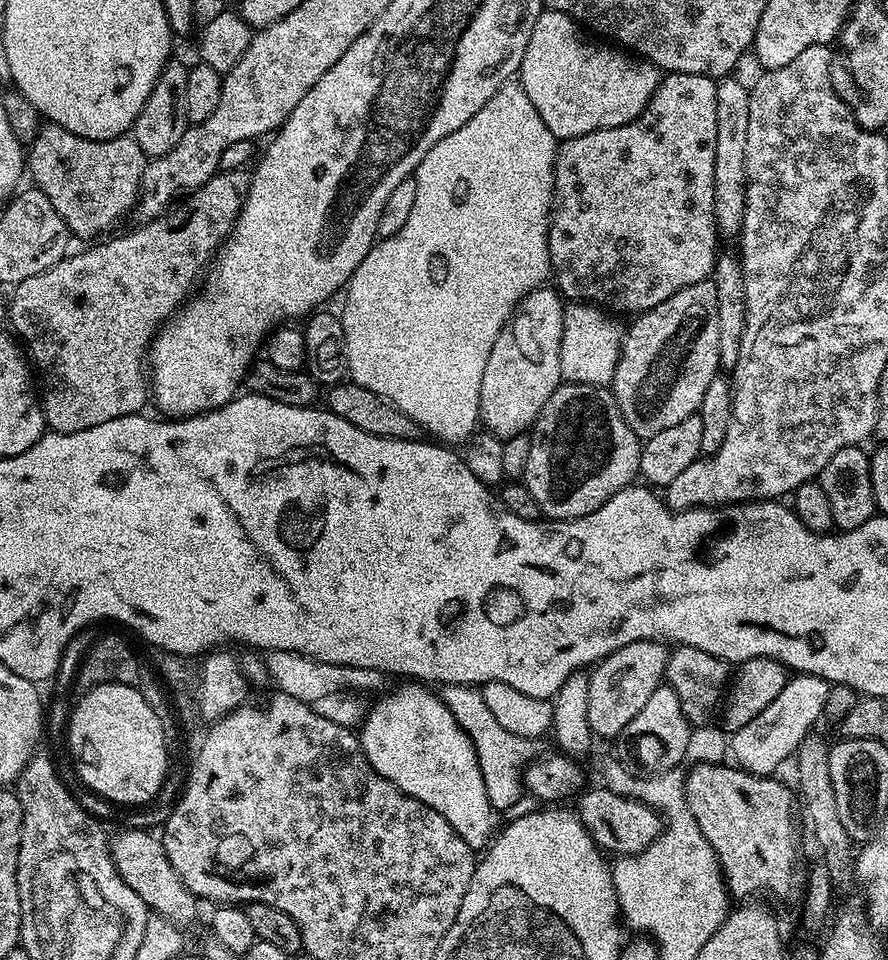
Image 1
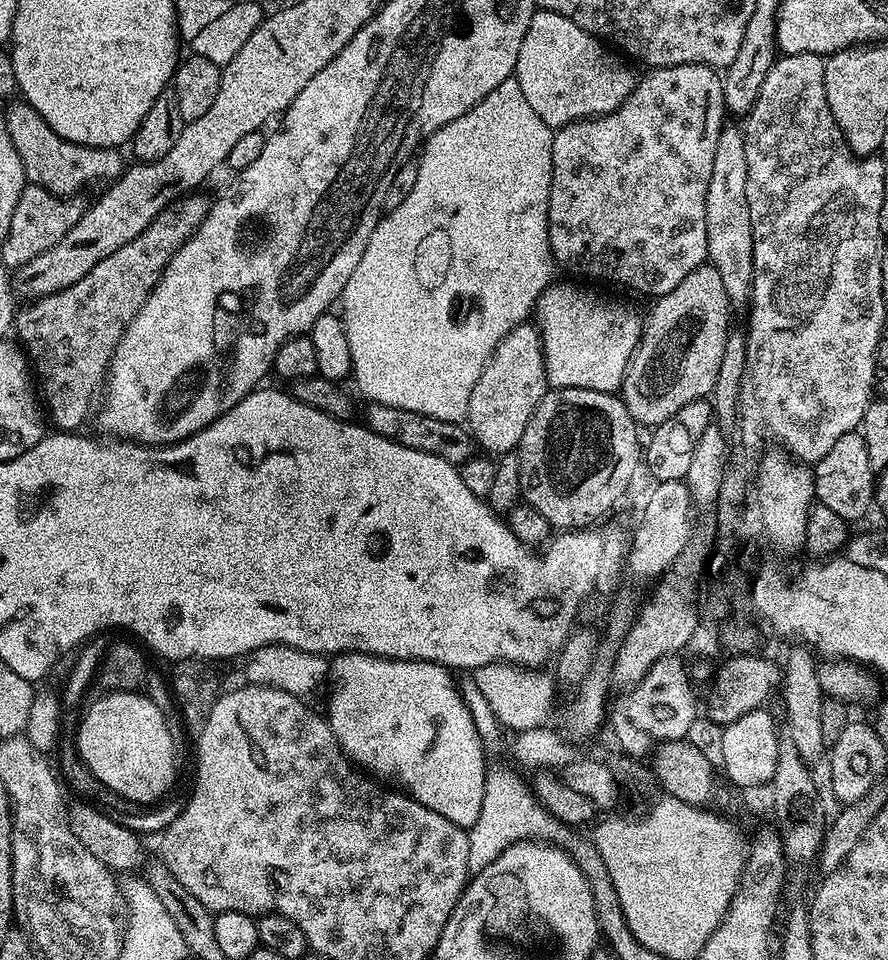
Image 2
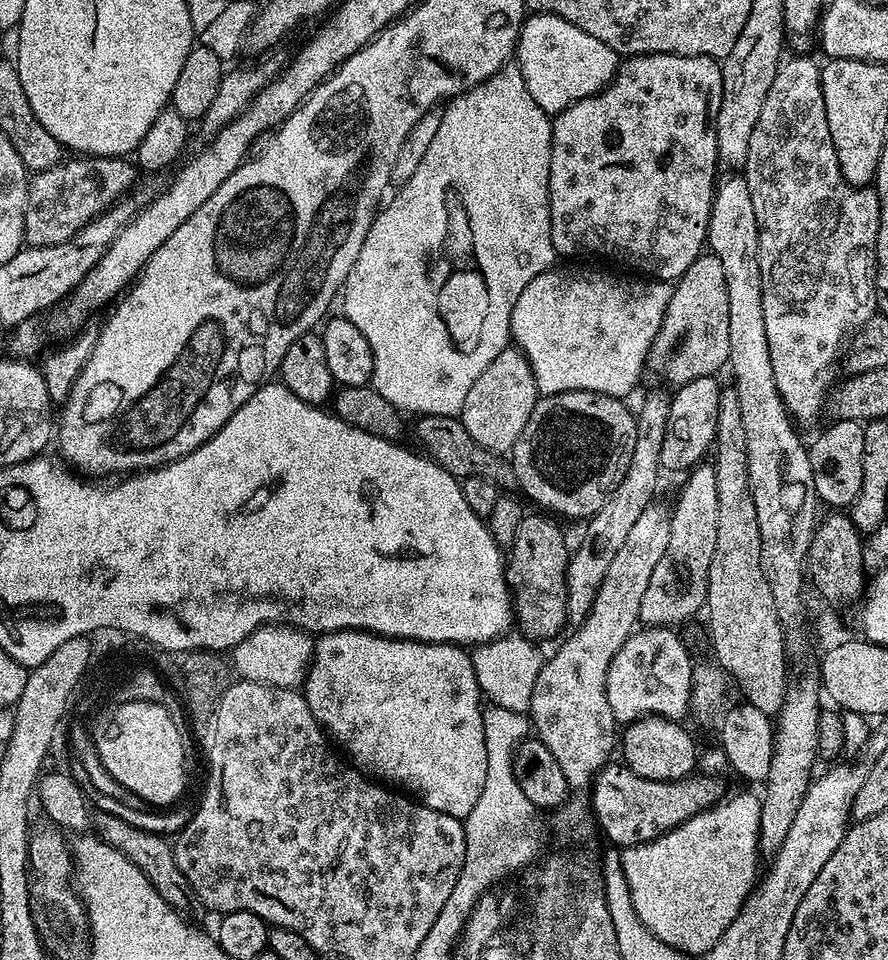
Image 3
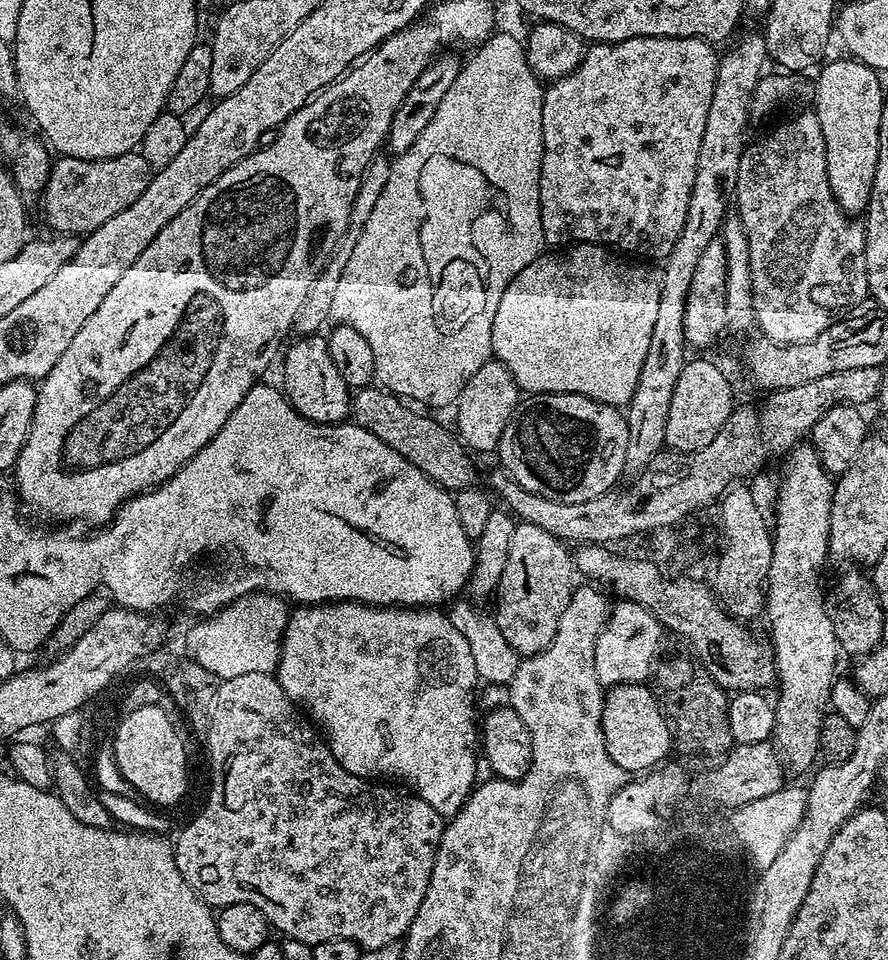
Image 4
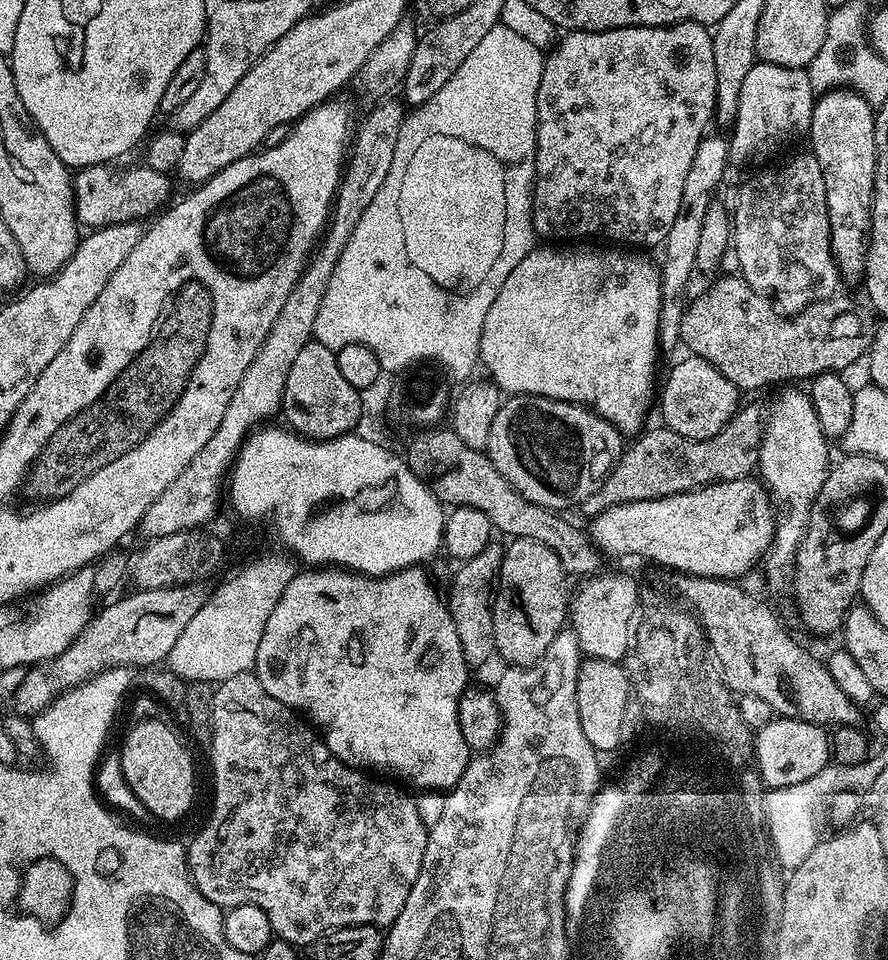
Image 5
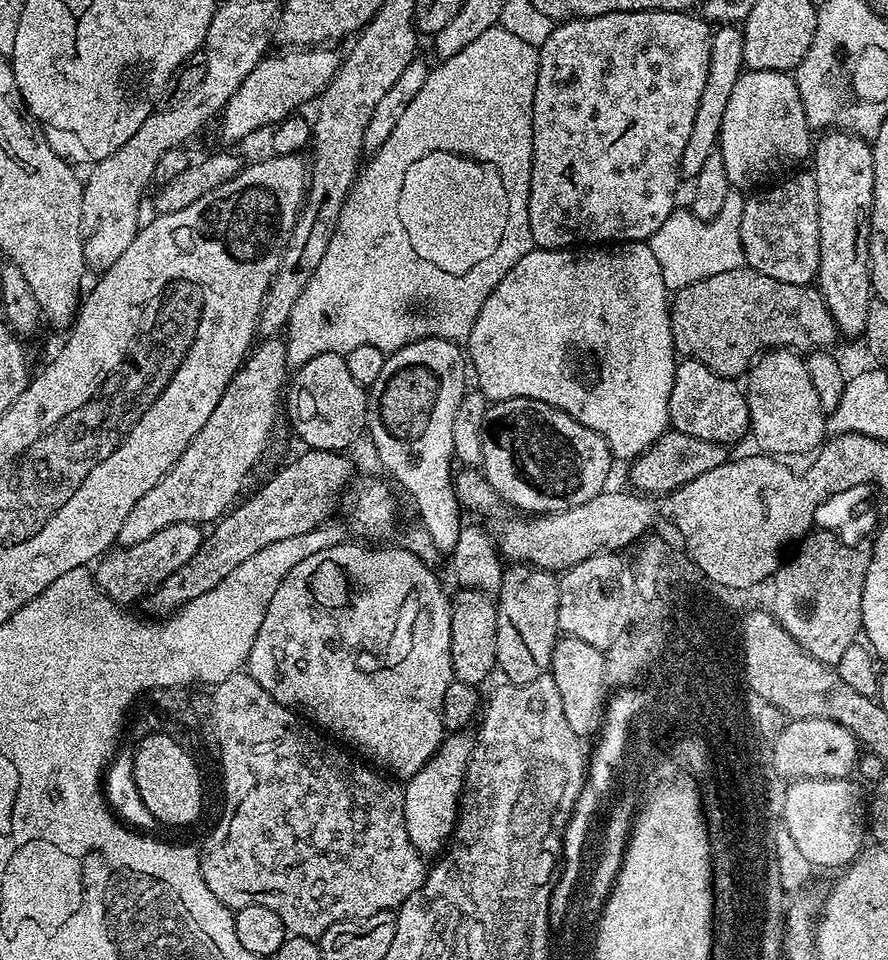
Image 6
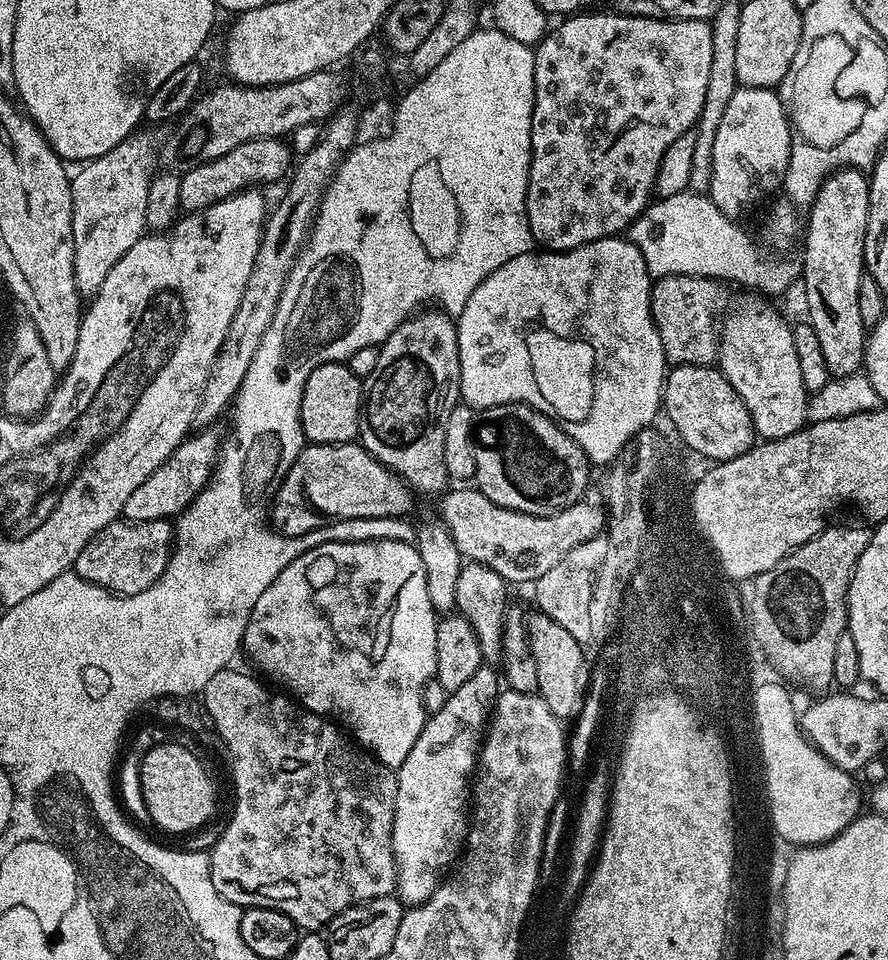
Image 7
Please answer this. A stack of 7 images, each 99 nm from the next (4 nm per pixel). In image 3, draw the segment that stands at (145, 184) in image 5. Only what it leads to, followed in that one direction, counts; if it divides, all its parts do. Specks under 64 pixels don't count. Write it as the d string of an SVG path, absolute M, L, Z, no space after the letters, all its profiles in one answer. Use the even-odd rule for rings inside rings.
M84 156L35 173L28 181L24 207L24 242L37 248L69 240L82 226L129 193L138 168L122 156Z

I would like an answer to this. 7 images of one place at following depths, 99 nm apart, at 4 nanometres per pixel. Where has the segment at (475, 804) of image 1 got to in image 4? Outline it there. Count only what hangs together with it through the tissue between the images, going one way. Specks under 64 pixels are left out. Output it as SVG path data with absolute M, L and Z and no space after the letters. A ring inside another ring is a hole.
M350 600L297 607L289 615L288 629L284 631L284 642L280 646L280 664L274 675L276 681L282 686L282 690L286 690L289 698L301 709L306 710L307 715L314 721L315 727L328 741L328 748L334 754L334 758L338 758L340 765L350 770L350 774L373 782L405 784L408 787L405 789L409 793L419 796L427 804L434 806L434 810L438 810L438 814L445 818L455 816L460 811L460 807L467 802L468 795L478 783L478 777L476 777L476 752L478 756L476 684L478 685L478 677L474 657L466 638L454 628L443 611L433 610L428 606L373 608L371 604L358 604Z

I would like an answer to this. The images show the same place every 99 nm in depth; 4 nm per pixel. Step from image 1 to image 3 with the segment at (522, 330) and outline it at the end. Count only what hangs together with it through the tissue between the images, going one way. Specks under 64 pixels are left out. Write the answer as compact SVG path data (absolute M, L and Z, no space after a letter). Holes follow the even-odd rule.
M509 346L502 350L502 354L498 354L498 358L494 358L494 362L490 362L490 366L486 366L486 370L482 370L482 374L478 374L478 382L470 386L470 394L466 394L466 402L458 418L466 426L470 438L478 442L478 446L486 446L486 450L508 454L511 453L514 442L518 442L518 434L522 434L522 426L526 426L537 399L536 379L530 370L530 362L519 348Z

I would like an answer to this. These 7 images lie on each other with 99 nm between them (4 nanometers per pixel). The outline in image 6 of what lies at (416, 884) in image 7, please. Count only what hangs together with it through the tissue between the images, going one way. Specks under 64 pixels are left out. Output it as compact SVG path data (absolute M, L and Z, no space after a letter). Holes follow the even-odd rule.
M468 730L453 731L445 735L426 766L422 766L422 770L418 770L403 785L406 834L410 834L410 842L414 842L421 854L439 853L452 835L460 811L460 795L464 792L464 775L472 757L473 743L473 733Z

